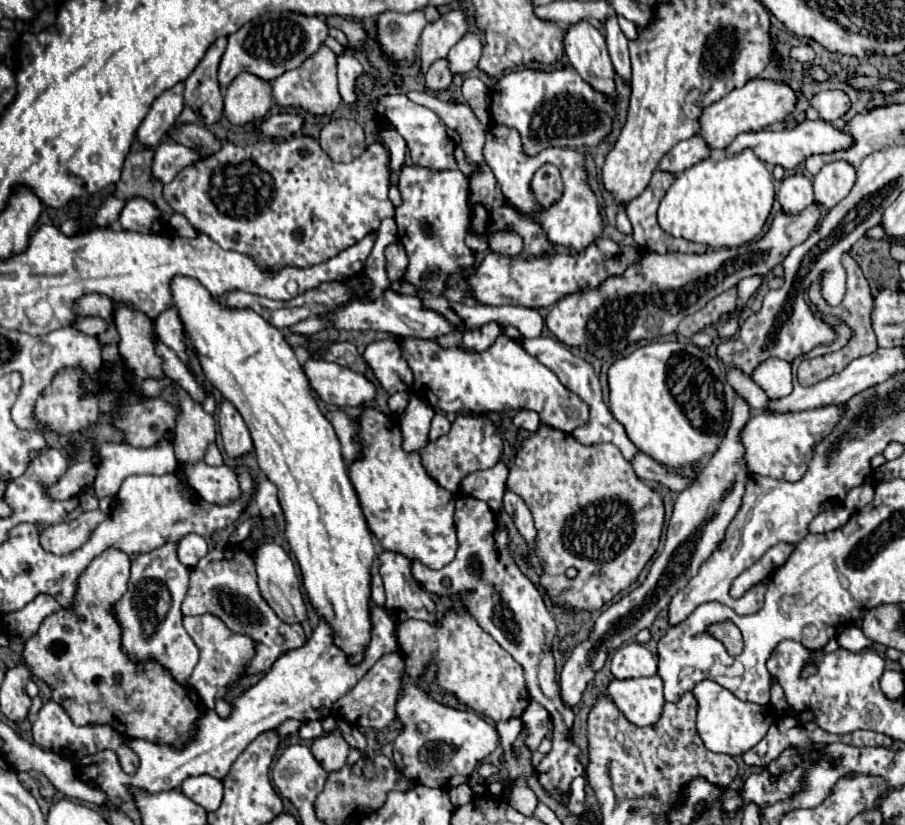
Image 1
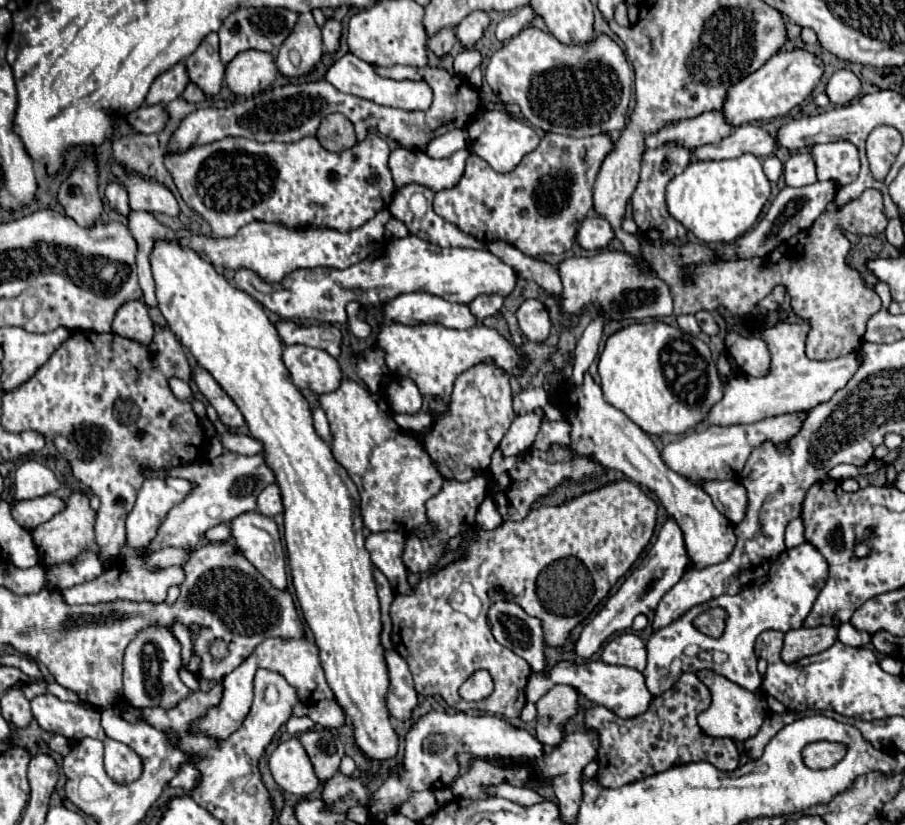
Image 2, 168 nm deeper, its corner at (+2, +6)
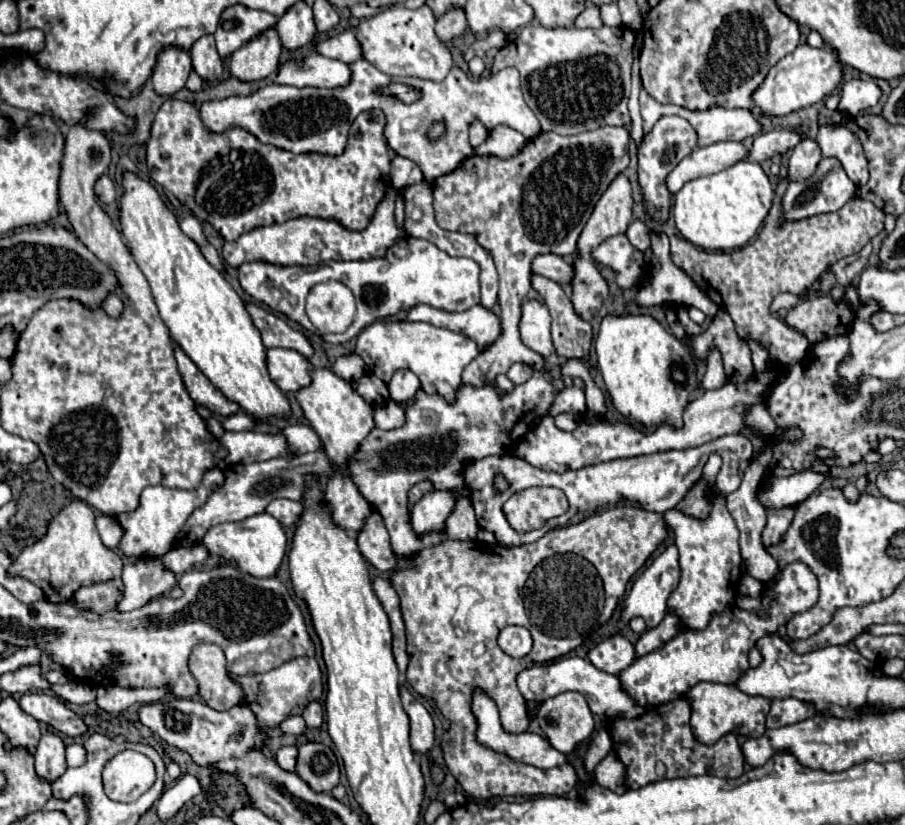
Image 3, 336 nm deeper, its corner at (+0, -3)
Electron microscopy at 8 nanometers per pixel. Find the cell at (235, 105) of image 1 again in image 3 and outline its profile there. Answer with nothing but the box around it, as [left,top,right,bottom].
[229,28,281,80]

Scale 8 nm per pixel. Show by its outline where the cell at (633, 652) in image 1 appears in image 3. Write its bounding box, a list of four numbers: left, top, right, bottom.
[587,634,635,674]

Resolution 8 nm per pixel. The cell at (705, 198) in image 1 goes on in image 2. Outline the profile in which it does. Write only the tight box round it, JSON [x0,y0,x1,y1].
[667,153,769,243]

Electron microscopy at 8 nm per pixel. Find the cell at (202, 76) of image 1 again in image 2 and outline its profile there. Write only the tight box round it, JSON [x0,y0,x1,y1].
[185,33,225,95]

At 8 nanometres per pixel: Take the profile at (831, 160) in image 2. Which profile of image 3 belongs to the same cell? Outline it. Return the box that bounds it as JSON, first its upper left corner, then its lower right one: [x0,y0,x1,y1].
[815,122,867,186]

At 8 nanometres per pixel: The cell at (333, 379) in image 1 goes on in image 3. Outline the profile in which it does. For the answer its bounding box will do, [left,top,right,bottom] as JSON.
[267,348,311,392]

